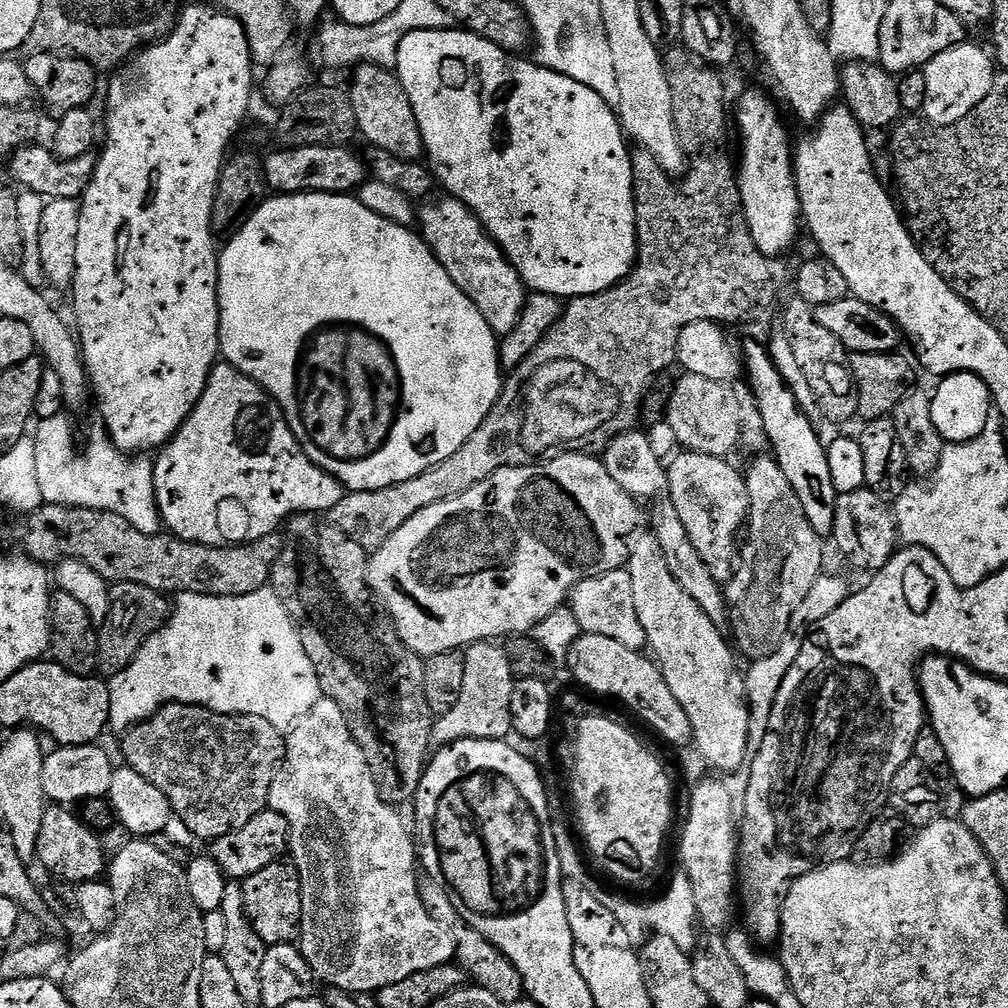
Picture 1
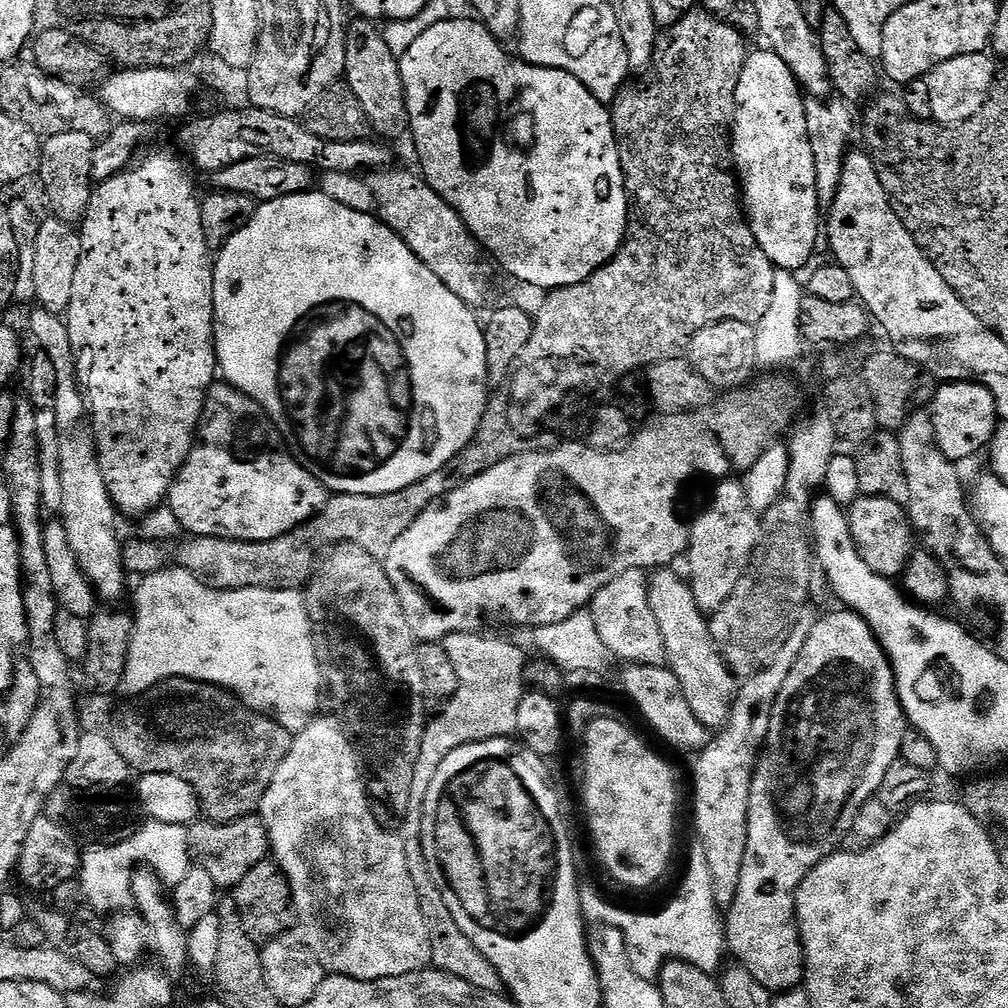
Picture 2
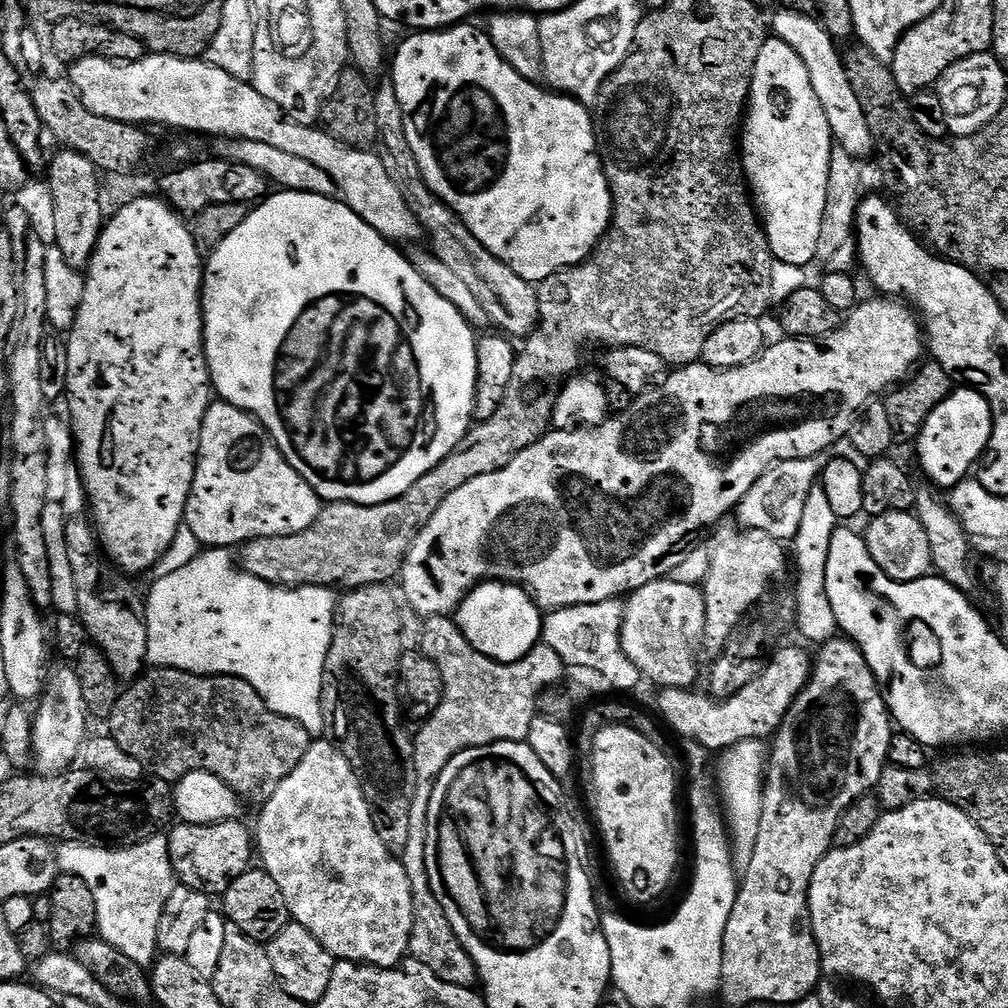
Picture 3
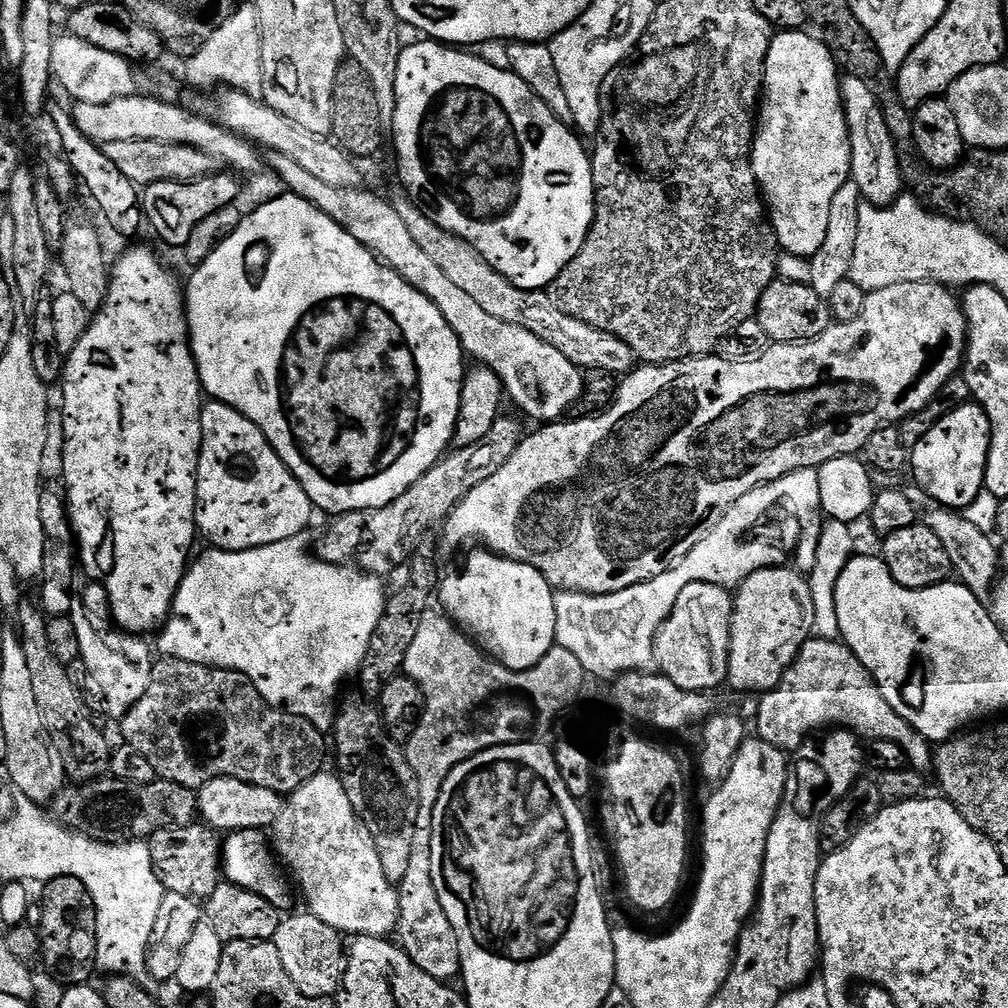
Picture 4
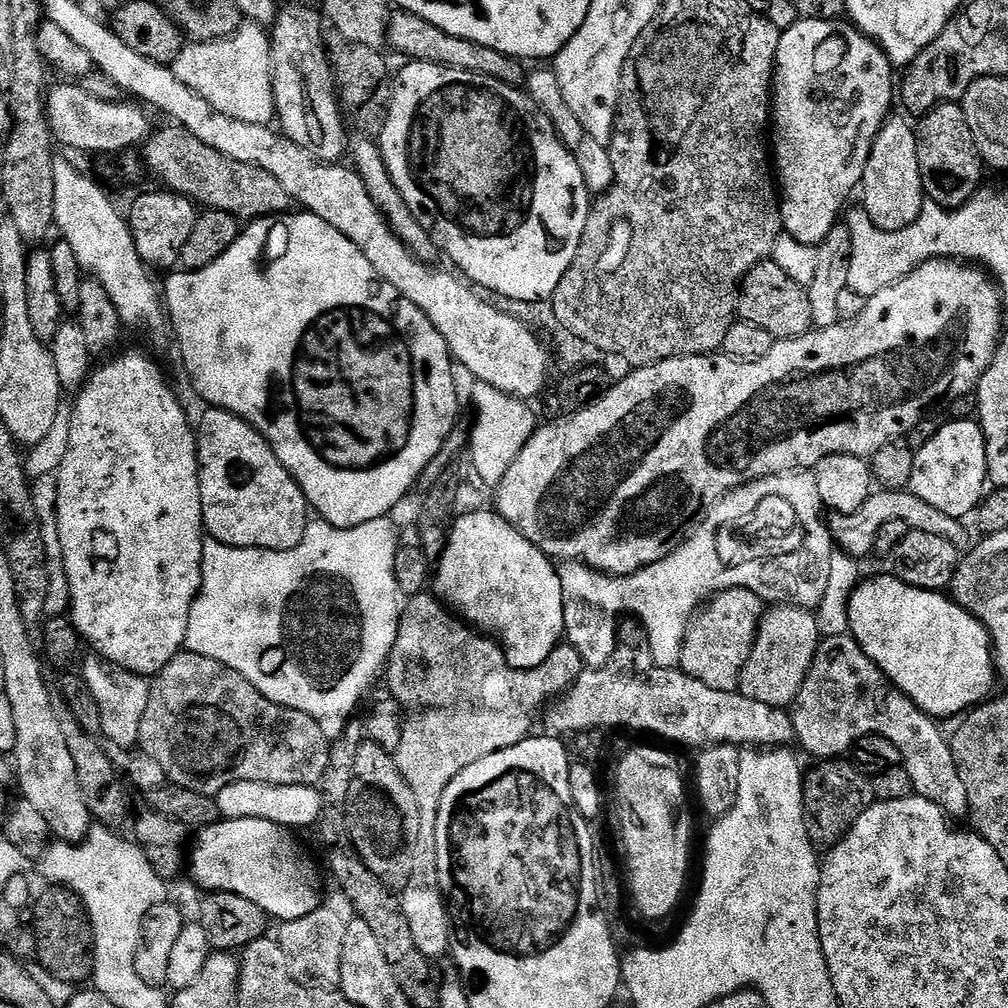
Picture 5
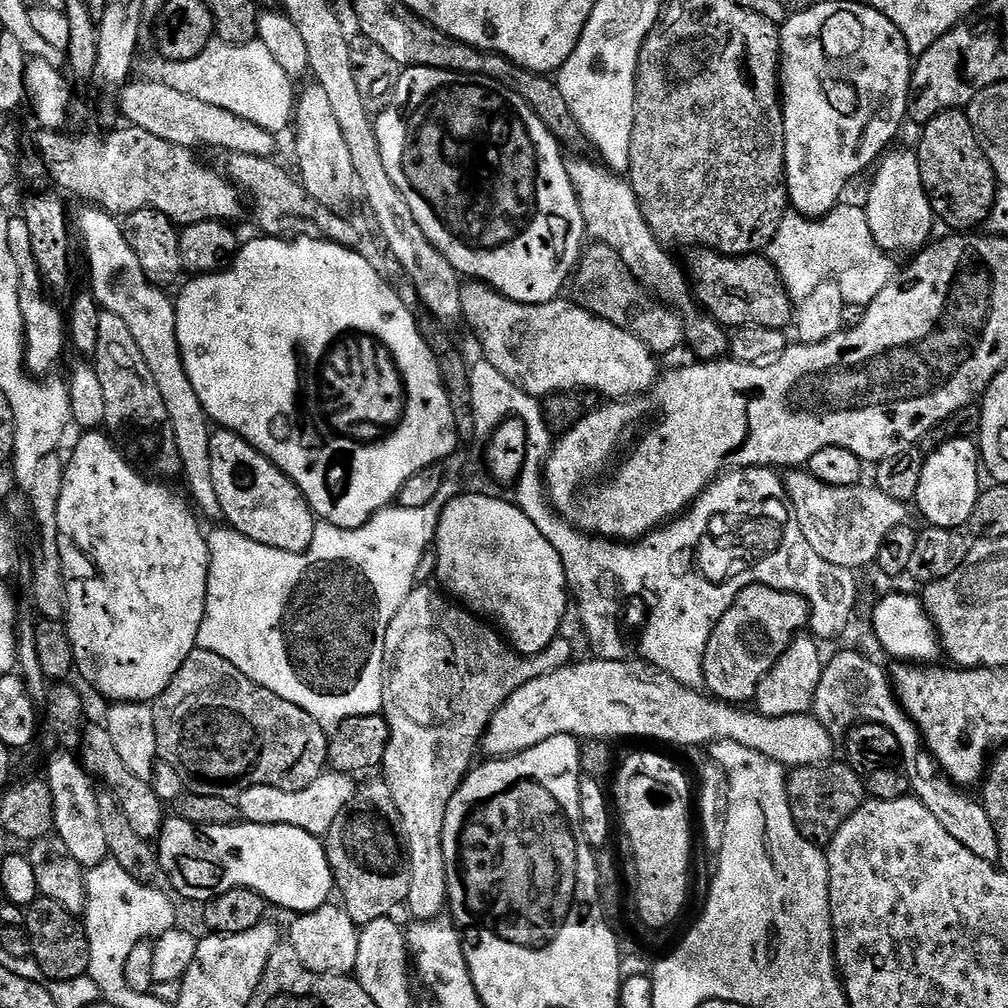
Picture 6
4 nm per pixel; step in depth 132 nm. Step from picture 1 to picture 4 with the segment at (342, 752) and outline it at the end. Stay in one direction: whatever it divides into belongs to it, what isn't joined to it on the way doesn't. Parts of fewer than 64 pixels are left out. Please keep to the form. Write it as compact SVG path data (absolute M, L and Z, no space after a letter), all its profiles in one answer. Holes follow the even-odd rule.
M328 771L317 772L284 800L282 810L270 829L275 855L282 861L291 879L300 883L300 892L308 903L307 911L326 922L326 926L348 938L391 937L400 923L400 893L397 885L386 878L382 870L382 860L378 858L378 850L356 816L354 806L344 789L343 779L337 773L335 776Z

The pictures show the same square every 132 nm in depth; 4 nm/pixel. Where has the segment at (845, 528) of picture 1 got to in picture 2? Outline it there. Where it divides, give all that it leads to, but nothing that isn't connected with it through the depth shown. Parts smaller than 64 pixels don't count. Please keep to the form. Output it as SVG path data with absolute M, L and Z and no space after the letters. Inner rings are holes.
M861 494L847 509L847 514L856 549L858 554L862 554L862 562L866 562L866 566L870 566L870 570L879 576L903 577L914 551L914 533L905 505L890 502L890 498Z

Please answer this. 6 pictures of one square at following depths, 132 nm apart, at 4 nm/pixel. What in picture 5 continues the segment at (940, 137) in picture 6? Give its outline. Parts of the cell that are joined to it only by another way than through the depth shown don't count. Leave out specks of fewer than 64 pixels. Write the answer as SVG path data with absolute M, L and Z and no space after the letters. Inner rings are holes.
M959 103L940 104L919 117L915 125L918 146L918 170L922 174L924 195L931 203L943 208L961 208L982 187L986 165L976 149L974 134L966 122L966 114Z

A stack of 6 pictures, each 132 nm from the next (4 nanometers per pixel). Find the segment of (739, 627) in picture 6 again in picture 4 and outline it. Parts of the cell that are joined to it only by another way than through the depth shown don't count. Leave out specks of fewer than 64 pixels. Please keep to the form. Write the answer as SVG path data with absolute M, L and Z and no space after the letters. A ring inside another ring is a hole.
M694 582L678 594L678 602L674 602L674 610L662 622L656 635L656 663L663 676L674 686L687 692L711 693L711 688L723 685L728 679L728 655L730 654L730 626L732 625L733 593L721 584Z

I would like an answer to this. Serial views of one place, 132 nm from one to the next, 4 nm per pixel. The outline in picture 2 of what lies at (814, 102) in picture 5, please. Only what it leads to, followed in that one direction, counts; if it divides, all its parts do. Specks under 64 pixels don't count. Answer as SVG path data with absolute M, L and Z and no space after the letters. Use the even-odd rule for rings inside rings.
M749 51L748 60L742 66L742 78L738 78L736 119L732 125L732 158L742 181L746 219L754 230L754 238L758 238L758 246L766 250L766 258L770 258L777 269L796 274L799 268L807 269L813 263L816 239L822 236L822 205L816 189L814 150L806 124L806 96L799 80L776 52L763 51Z

